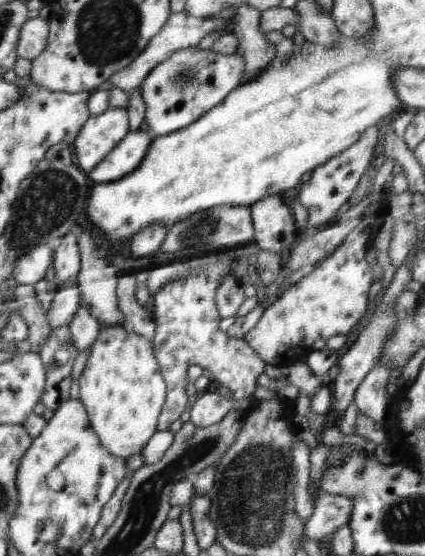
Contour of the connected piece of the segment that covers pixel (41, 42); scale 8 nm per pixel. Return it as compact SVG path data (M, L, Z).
M40 16L30 18L20 30L17 41L17 58L37 58L40 52L48 45L50 19L42 19Z

